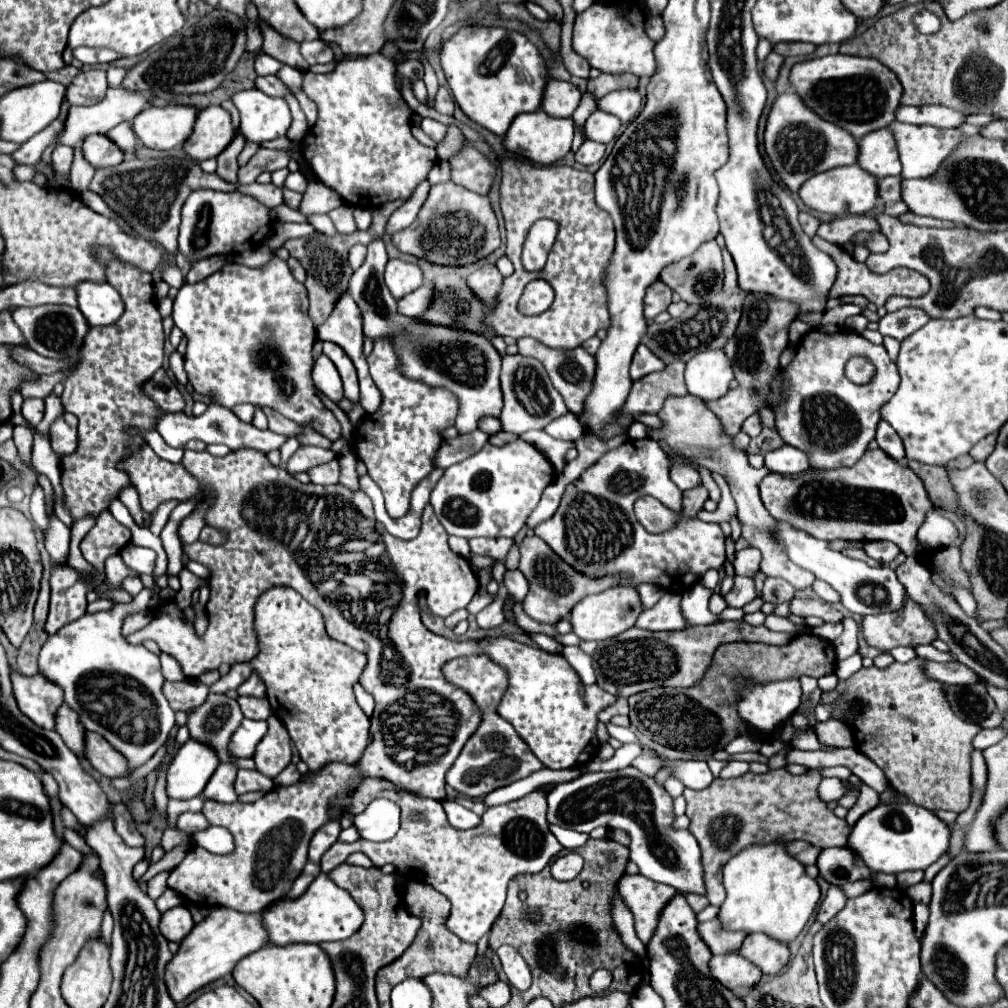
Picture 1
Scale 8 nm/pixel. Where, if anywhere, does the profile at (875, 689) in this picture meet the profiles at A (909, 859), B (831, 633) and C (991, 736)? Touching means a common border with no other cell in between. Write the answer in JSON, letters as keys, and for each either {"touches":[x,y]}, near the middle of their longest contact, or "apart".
{"A":{"touches":[921,805]},"B":"apart","C":{"touches":[972,738]}}

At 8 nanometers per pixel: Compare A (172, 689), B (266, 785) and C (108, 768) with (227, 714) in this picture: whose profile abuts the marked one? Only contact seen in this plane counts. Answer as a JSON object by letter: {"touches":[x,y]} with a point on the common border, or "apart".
{"A":{"touches":[200,705]},"B":{"touches":[246,768]},"C":"apart"}

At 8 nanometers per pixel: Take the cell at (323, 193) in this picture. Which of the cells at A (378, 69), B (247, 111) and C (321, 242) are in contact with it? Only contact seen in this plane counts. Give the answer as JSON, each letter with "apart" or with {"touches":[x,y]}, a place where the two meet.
{"A":{"touches":[329,187]},"B":"apart","C":"apart"}

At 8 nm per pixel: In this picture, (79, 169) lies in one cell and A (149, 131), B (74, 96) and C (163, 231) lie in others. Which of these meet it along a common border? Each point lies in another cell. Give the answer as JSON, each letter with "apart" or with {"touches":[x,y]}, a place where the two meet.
{"A":"apart","B":"apart","C":{"touches":[91,178]}}

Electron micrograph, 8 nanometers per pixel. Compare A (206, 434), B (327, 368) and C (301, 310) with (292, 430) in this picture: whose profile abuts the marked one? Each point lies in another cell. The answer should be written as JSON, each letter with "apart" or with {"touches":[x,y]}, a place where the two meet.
{"A":{"touches":[277,433]},"B":"apart","C":{"touches":[283,415]}}

